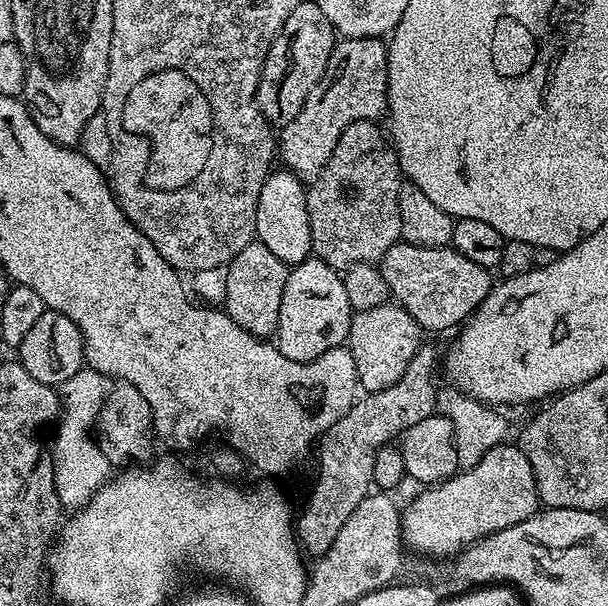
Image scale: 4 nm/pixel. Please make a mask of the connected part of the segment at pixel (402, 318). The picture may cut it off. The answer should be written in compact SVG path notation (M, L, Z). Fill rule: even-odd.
M387 303L380 307L363 309L355 312L351 319L348 338L350 354L356 359L359 386L366 393L384 391L392 387L404 375L408 363L423 348L424 330L418 326L416 319L397 303Z

